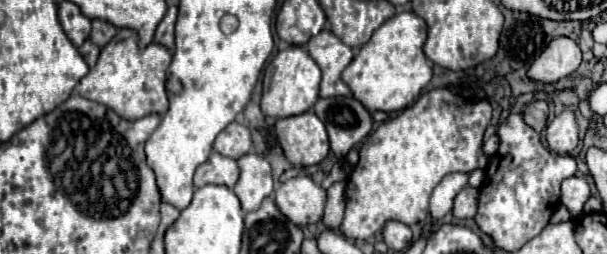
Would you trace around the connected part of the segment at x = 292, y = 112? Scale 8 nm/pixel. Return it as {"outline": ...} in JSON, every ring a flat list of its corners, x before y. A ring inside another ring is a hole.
{"outline":[[290,46,278,52,272,64,274,64,274,74,270,88,263,90,262,112,270,118,288,118,310,110,318,100,318,86,320,86,320,68,310,58,310,54,300,46]]}

